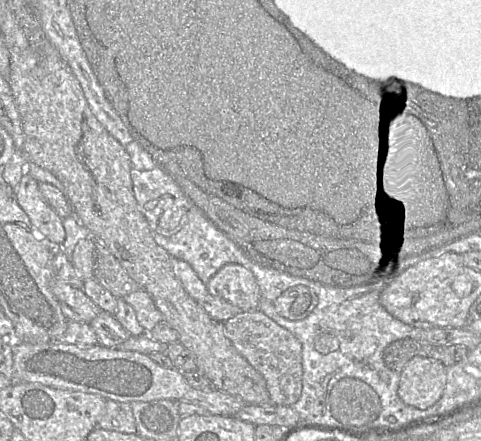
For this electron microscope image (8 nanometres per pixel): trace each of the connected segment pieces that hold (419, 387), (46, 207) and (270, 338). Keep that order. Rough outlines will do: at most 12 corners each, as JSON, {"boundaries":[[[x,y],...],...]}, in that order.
{"boundaries":[[[414,356],[398,396],[425,410],[441,397],[446,367]],[[25,172],[17,202],[36,232],[54,246],[65,240],[63,219]],[[260,310],[224,322],[270,402],[302,391],[302,345]]]}

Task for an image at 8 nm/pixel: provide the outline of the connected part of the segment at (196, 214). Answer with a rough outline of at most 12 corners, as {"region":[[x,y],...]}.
{"region":[[160,167],[131,168],[156,243],[205,285],[230,263],[271,302],[293,276],[252,261]]}

